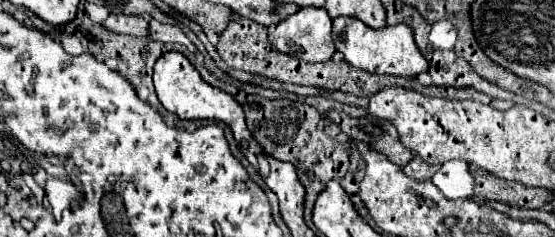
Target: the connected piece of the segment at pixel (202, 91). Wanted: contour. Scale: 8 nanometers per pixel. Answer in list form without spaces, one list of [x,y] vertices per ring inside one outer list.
[[[166,52],[154,66],[154,86],[156,86],[156,94],[158,100],[162,102],[162,106],[176,114],[182,120],[200,120],[200,118],[216,118],[226,122],[236,140],[254,140],[252,134],[248,132],[246,124],[244,124],[244,112],[240,108],[240,104],[226,92],[210,86],[208,82],[202,80],[202,76],[198,74],[198,70],[190,64],[190,60],[180,54],[180,52]]]

